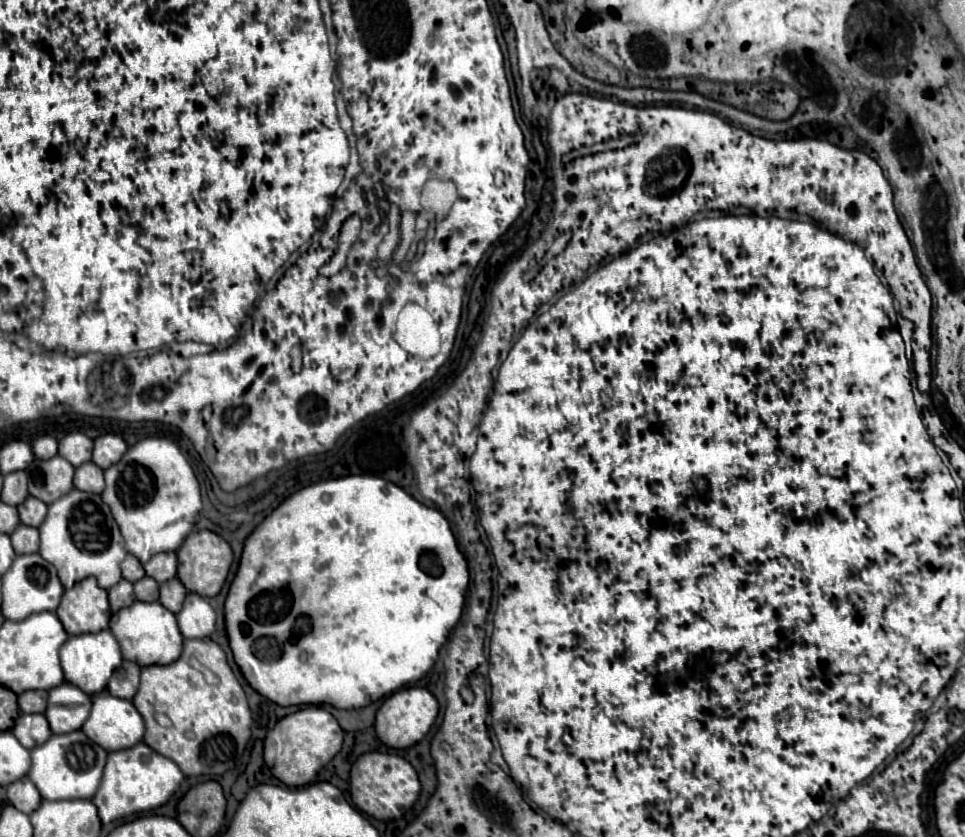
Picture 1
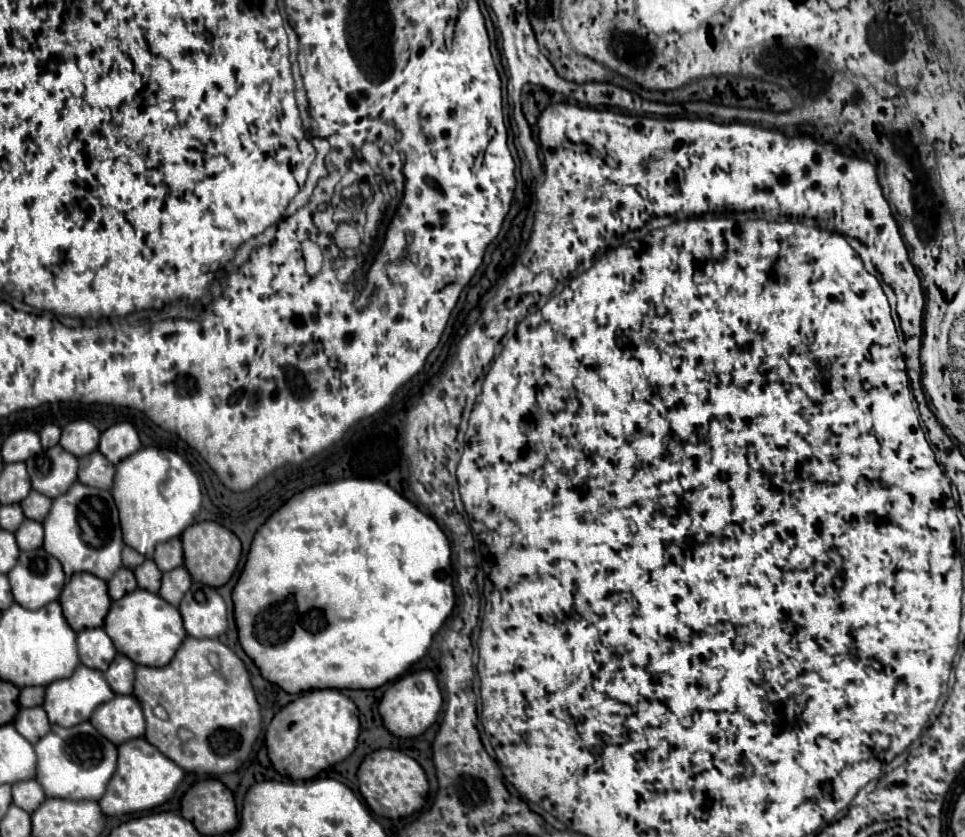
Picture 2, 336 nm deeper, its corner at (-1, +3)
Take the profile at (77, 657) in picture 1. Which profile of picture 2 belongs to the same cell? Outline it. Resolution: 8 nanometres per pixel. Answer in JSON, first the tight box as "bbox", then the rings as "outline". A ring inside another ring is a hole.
{"bbox":[77,628,115,672],"outline":[[[89,628],[77,634],[79,658],[85,666],[105,672],[115,658],[115,646],[103,628]]]}

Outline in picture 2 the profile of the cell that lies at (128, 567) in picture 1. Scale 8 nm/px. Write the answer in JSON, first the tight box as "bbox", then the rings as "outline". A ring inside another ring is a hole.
{"bbox":[123,546,145,570],"outline":[[[129,546],[123,548],[123,566],[125,566],[125,568],[135,570],[143,560],[145,560],[145,558],[143,558],[139,552],[135,552],[133,548],[129,548]]]}

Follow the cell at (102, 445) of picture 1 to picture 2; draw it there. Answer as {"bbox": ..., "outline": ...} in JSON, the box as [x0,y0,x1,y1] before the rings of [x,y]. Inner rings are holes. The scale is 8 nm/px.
{"bbox":[99,422,139,464],"outline":[[[129,422],[115,424],[101,434],[99,452],[103,452],[103,456],[107,456],[107,460],[111,460],[113,464],[119,464],[123,458],[135,454],[139,448],[139,434]]]}

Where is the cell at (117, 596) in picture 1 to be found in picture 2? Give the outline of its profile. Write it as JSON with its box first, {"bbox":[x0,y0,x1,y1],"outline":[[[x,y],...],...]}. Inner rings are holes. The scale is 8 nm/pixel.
{"bbox":[107,568,137,600],"outline":[[[119,568],[119,572],[115,572],[115,576],[107,584],[109,584],[109,596],[113,600],[123,598],[127,592],[133,592],[137,588],[135,576],[129,568]]]}

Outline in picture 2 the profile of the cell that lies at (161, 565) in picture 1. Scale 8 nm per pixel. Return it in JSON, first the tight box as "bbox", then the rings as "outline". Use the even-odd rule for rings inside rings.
{"bbox":[153,540,183,572],"outline":[[[169,540],[159,544],[159,548],[153,554],[153,560],[157,562],[161,572],[169,572],[177,566],[183,566],[183,548],[181,548],[181,540]]]}

